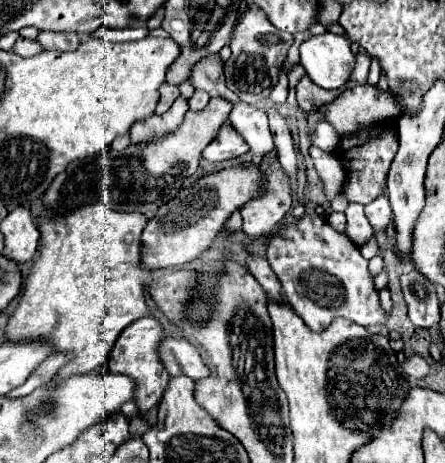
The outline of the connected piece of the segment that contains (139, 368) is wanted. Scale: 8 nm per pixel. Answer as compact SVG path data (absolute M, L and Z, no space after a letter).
M151 316L139 318L121 332L121 336L117 338L117 342L113 346L109 362L107 362L109 372L129 376L131 380L137 382L137 392L133 392L133 400L137 404L139 414L147 414L151 408L155 408L159 404L159 400L163 396L163 388L169 382L169 374L163 370L163 364L157 358L157 344L163 336L165 336L165 332L155 318L151 318Z

